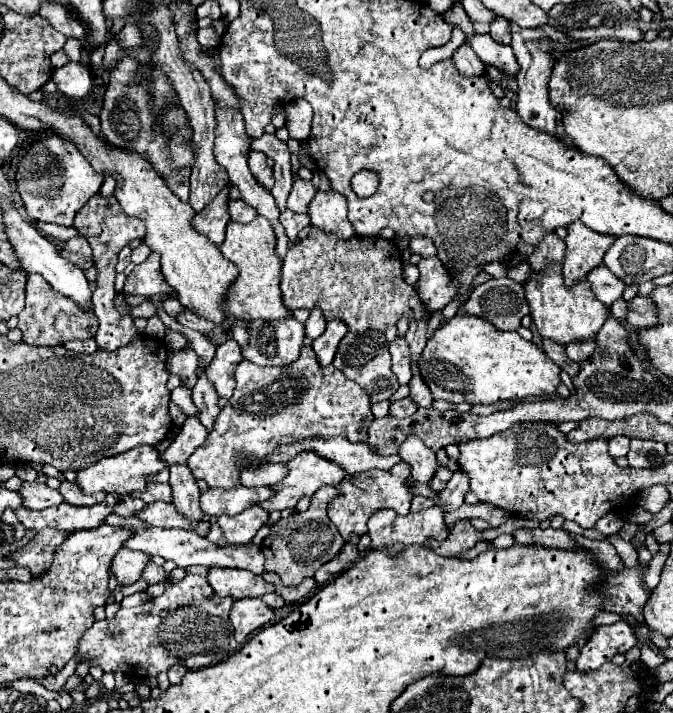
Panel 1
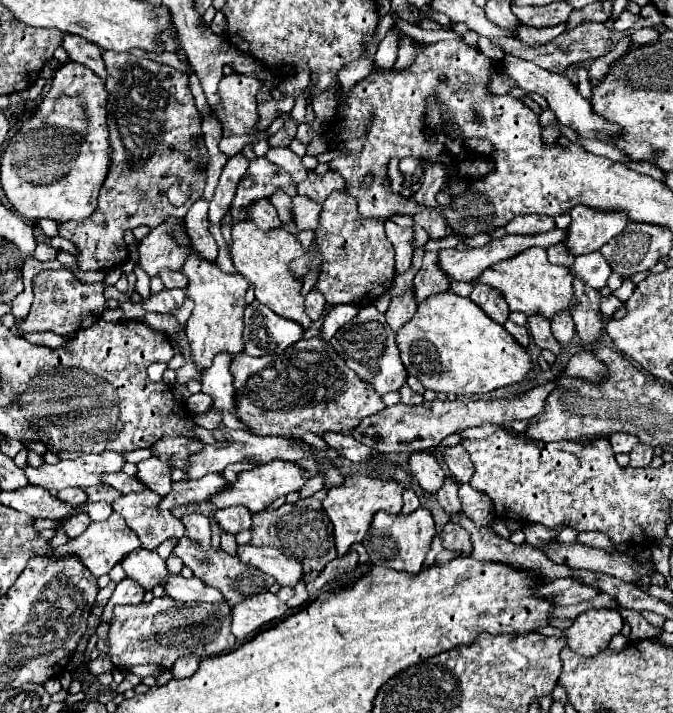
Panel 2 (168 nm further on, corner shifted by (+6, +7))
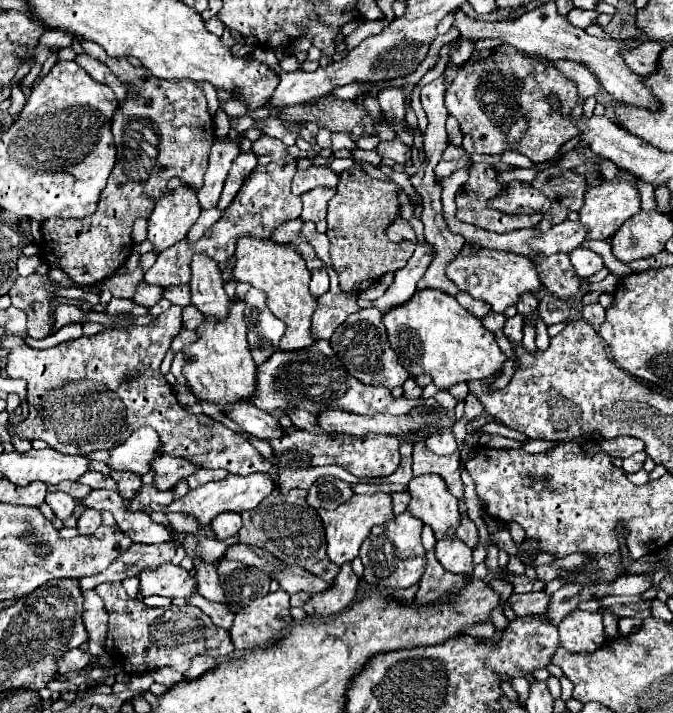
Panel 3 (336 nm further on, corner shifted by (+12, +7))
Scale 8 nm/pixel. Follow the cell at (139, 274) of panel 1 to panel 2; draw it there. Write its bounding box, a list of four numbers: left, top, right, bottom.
[138,217,190,277]

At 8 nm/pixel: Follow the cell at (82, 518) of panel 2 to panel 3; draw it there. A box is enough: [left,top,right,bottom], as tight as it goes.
[76,509,102,535]

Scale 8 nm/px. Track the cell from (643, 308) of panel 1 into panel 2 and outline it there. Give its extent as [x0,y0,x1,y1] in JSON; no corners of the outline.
[600,295,622,319]

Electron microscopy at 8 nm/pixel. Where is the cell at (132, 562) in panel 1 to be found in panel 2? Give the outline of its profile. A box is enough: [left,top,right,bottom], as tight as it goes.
[122,549,170,591]

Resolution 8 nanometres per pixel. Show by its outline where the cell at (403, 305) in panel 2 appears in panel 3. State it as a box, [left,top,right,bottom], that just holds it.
[372,243,432,313]

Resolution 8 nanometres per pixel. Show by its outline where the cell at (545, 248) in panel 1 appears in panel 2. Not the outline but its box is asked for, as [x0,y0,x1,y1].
[506,215,554,235]

